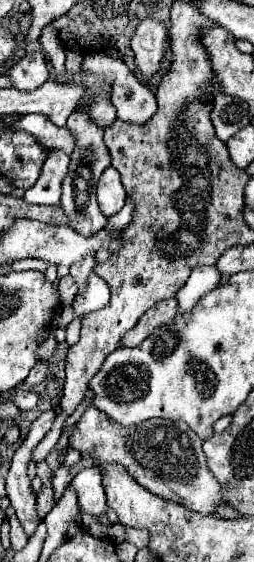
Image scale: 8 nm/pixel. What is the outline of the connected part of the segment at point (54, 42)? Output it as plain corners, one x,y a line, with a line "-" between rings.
45,26
43,32
41,32
39,42
41,42
43,50
47,52
47,56
49,56
51,64
53,64
55,72
63,74
63,72
65,72
65,50
63,50
63,46
61,46
55,30
53,30
51,26

